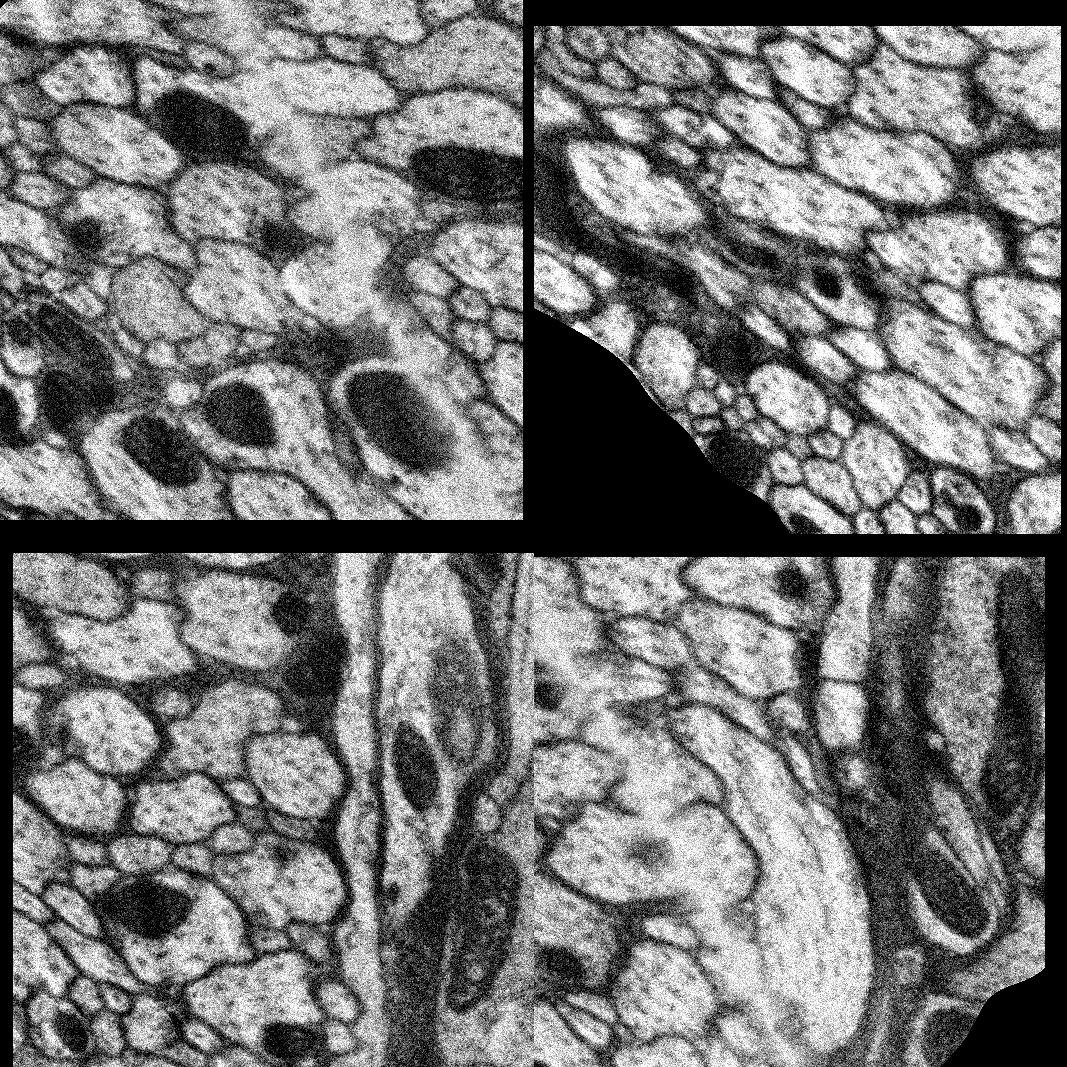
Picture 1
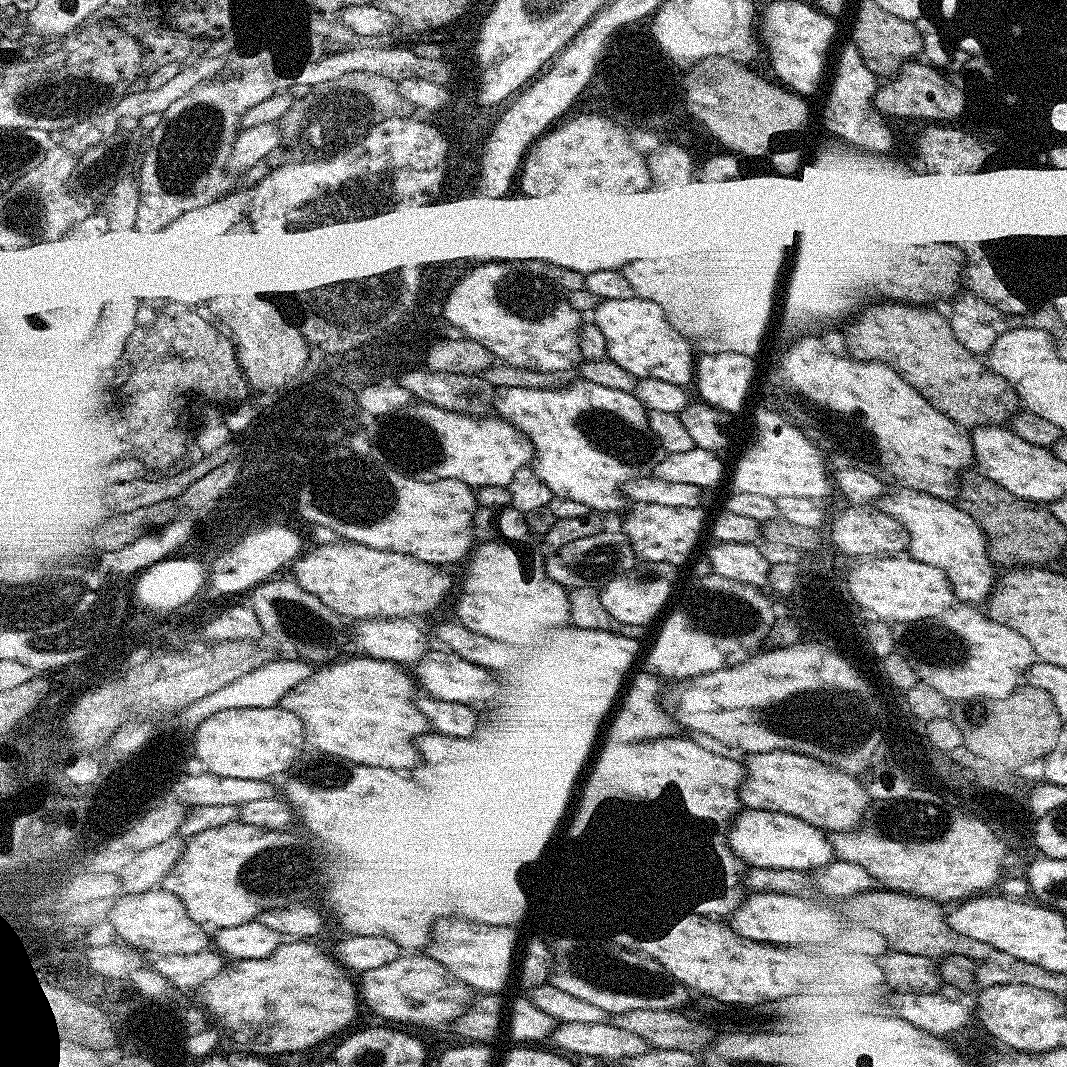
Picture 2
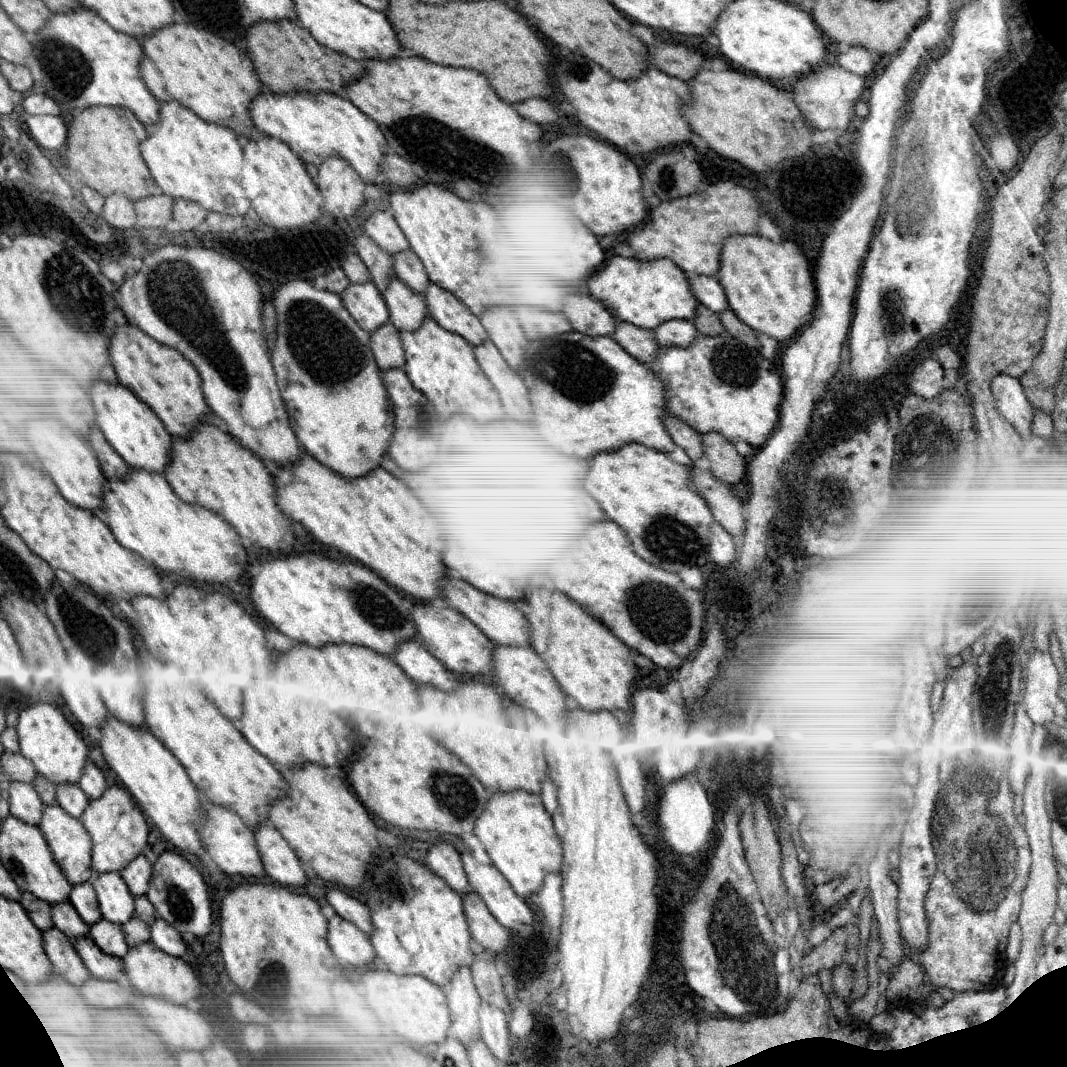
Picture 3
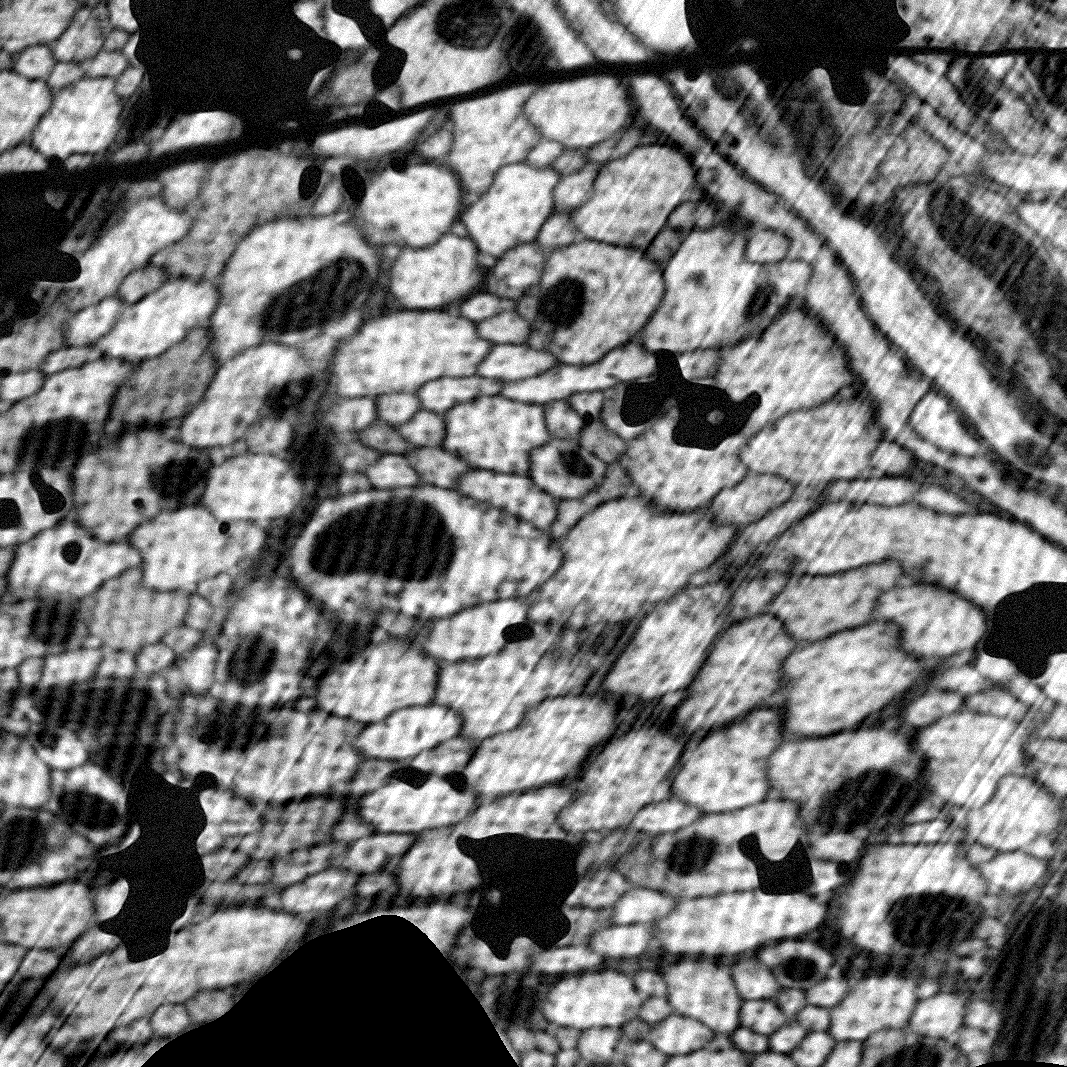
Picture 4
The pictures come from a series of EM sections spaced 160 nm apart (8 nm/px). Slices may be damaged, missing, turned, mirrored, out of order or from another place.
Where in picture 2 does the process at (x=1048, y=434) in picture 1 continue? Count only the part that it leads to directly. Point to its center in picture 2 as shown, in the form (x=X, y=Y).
(x=363, y=953)

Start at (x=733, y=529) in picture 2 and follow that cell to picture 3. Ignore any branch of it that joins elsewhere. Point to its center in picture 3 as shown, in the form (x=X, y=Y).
(x=408, y=309)

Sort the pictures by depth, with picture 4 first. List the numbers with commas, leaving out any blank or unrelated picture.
4, 1, 3, 2

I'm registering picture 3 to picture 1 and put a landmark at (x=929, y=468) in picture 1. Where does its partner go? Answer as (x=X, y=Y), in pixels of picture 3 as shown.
(x=167, y=862)

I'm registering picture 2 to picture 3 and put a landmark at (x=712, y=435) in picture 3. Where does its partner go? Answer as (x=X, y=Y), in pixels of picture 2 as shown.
(x=468, y=345)

